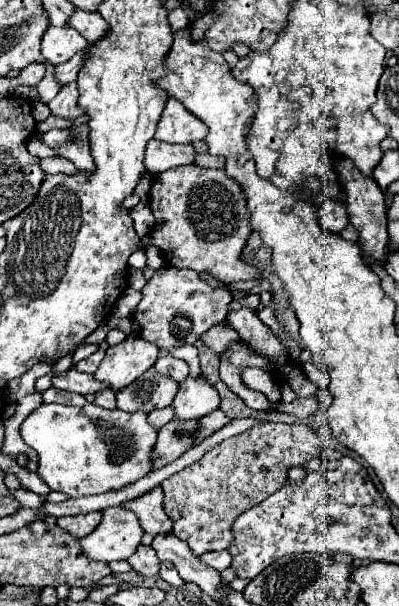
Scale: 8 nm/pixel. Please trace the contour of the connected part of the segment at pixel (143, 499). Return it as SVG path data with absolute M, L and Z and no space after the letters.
M156 486L154 490L150 490L148 494L142 494L140 498L134 498L130 502L124 502L124 506L128 510L132 510L138 518L142 528L150 534L170 534L172 532L172 520L166 516L164 508L162 508L162 488Z

